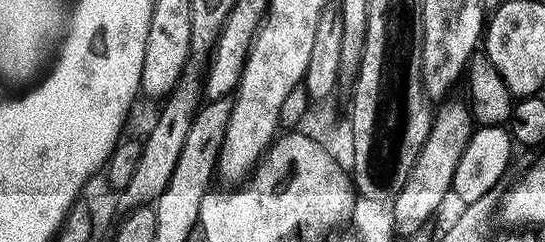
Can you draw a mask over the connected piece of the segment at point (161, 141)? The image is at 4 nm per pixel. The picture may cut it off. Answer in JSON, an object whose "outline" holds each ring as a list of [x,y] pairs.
{"outline":[[[181,80],[172,89],[171,93],[163,98],[160,114],[156,117],[156,122],[152,125],[152,130],[148,133],[148,138],[143,138],[140,157],[137,159],[137,166],[130,176],[127,186],[122,189],[124,195],[125,210],[131,211],[137,207],[148,207],[155,202],[167,187],[174,171],[178,155],[182,152],[182,145],[186,140],[187,132],[190,131],[192,120],[198,109],[202,105],[202,85],[199,80]]]}

